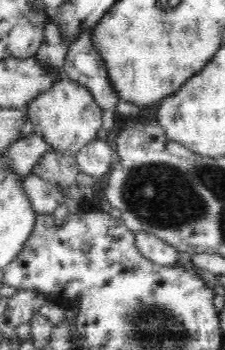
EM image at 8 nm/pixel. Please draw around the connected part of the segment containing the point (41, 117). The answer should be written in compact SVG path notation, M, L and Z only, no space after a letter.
M65 76L56 79L50 89L37 95L26 109L28 133L38 135L61 154L75 157L88 143L98 139L101 131L103 111L94 96L77 81Z

